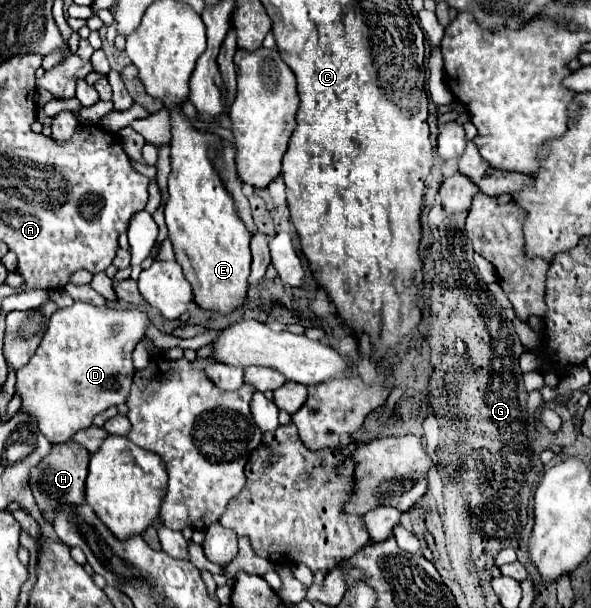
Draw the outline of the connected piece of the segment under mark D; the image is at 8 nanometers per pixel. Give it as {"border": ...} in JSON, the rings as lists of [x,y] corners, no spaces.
{"border":[[[74,302],[70,308],[54,312],[34,356],[16,372],[16,394],[22,398],[20,410],[36,422],[38,430],[50,440],[50,444],[68,442],[78,430],[92,426],[92,418],[96,414],[126,402],[134,376],[132,352],[144,338],[148,324],[150,320],[140,310],[114,310],[110,306],[98,308],[84,302]]]}

